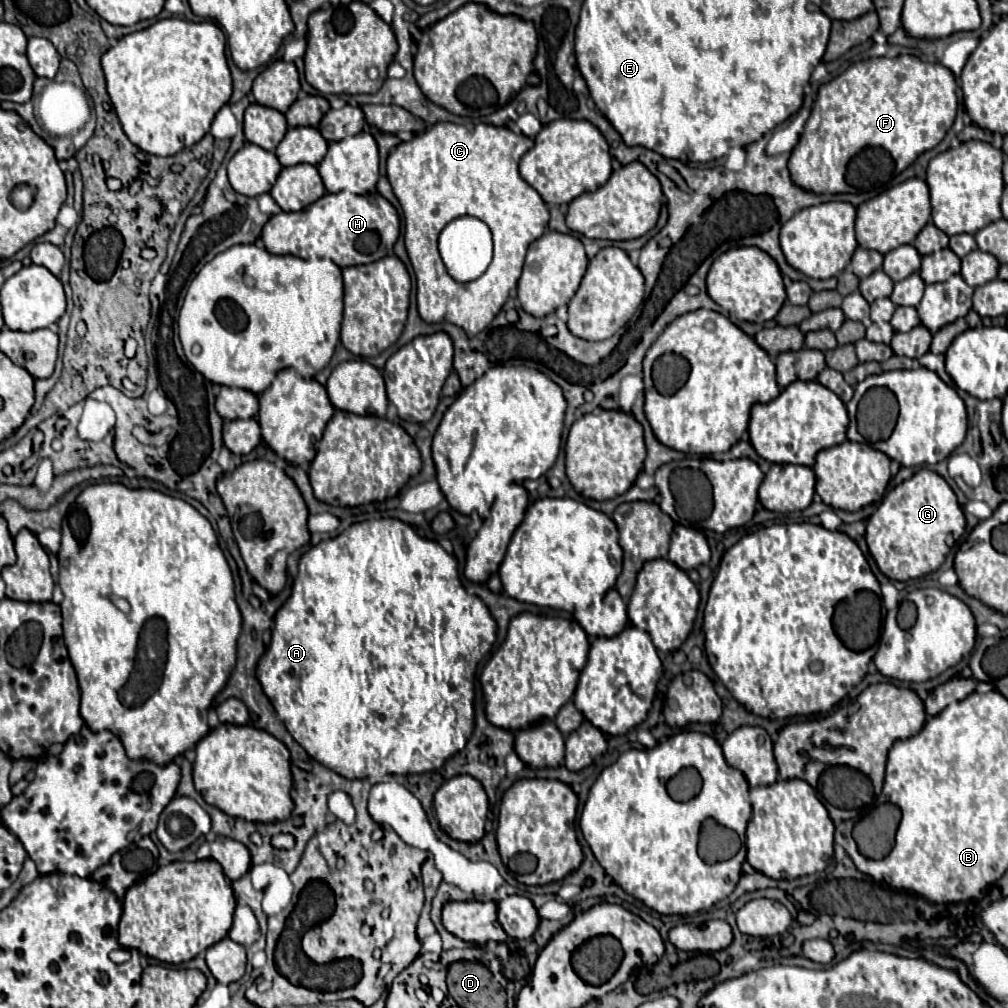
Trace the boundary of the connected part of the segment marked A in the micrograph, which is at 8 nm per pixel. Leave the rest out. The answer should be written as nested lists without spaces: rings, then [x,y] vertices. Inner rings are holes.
[[[381,518],[381,520],[367,520],[357,522],[349,530],[337,534],[331,540],[323,540],[305,552],[299,560],[299,572],[293,580],[291,596],[275,614],[275,624],[271,632],[271,644],[267,660],[259,660],[257,664],[257,678],[267,694],[269,702],[273,704],[277,716],[283,720],[289,734],[307,750],[307,754],[323,764],[325,768],[349,778],[371,778],[371,776],[387,776],[387,774],[423,774],[431,770],[439,770],[445,760],[461,748],[465,748],[475,720],[475,668],[479,660],[491,650],[497,636],[497,622],[493,620],[485,602],[469,594],[457,570],[457,560],[449,554],[439,542],[421,538],[413,526],[397,520],[397,518]]]

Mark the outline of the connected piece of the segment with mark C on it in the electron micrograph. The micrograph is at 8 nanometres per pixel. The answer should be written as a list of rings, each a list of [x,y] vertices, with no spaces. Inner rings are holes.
[[[439,122],[431,130],[417,134],[411,142],[401,142],[387,158],[387,178],[393,186],[395,196],[399,198],[405,214],[405,246],[409,252],[409,260],[413,264],[413,272],[417,278],[417,306],[419,316],[425,322],[451,322],[461,326],[467,336],[479,334],[503,308],[509,298],[509,292],[517,286],[521,276],[521,268],[525,262],[525,254],[529,244],[539,238],[549,222],[549,210],[543,198],[519,176],[519,160],[521,156],[533,148],[533,140],[515,134],[509,128],[489,126],[479,123],[473,130],[453,122]],[[459,216],[475,216],[483,220],[493,232],[493,262],[489,270],[479,278],[467,284],[467,290],[455,290],[455,280],[445,274],[445,266],[437,252],[437,236],[447,222]]]

